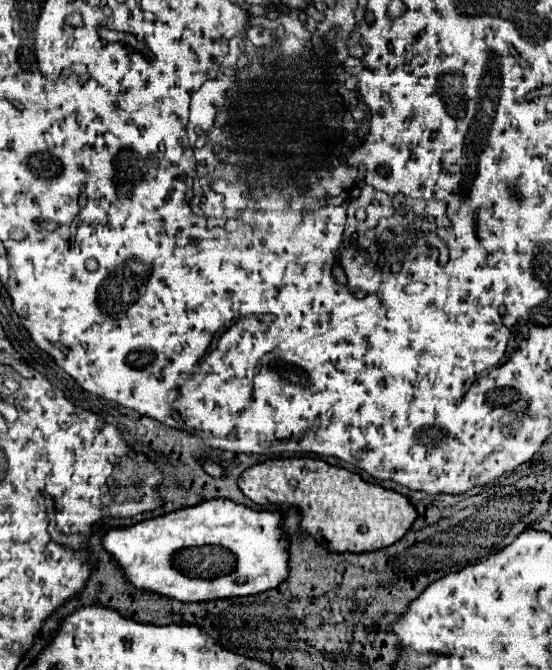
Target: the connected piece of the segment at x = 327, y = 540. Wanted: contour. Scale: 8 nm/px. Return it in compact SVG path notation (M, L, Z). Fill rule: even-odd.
M275 458L255 464L239 478L241 492L259 506L289 504L301 514L299 526L331 552L367 552L385 548L409 530L417 518L411 502L377 484L367 484L357 472L331 466L319 458Z

